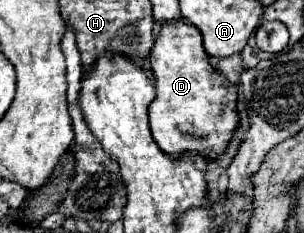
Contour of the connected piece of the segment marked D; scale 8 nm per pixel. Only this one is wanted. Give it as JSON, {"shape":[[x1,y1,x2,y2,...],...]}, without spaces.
{"shape":[[178,20,164,22,150,52,156,98,150,104,152,136,172,158,198,154,210,160,222,156,236,132,240,118,236,110,236,84,226,80,208,60,196,26]]}

